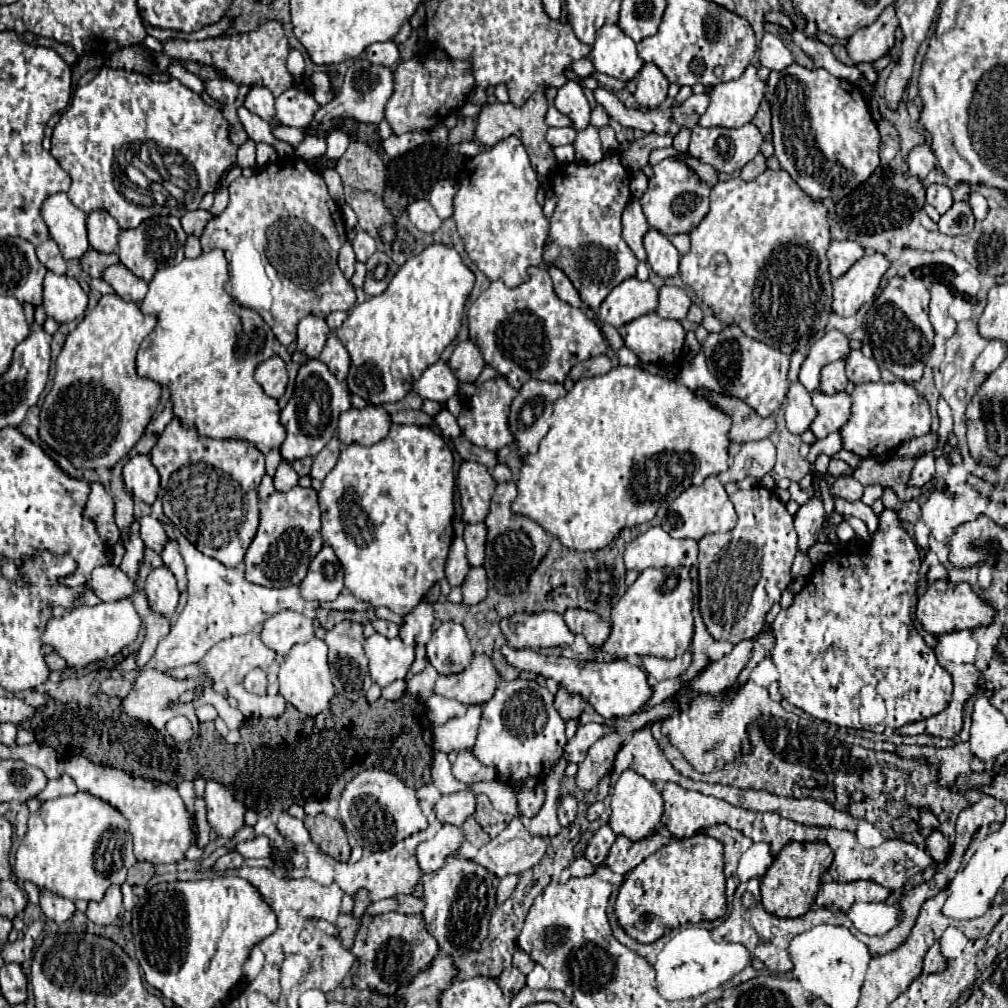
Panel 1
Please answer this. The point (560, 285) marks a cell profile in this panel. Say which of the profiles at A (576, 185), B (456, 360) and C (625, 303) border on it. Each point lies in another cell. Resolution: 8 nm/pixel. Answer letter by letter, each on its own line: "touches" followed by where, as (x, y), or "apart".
A: touches (570, 281)
B: apart
C: apart

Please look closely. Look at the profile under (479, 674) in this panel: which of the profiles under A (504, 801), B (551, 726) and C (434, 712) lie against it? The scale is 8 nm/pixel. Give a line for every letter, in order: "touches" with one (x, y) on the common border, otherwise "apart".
A: apart
B: touches (493, 694)
C: touches (452, 698)

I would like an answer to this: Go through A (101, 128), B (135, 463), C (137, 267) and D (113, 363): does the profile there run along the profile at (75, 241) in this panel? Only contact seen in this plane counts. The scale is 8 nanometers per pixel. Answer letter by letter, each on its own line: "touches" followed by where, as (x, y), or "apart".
A: touches (75, 204)
B: apart
C: apart
D: apart

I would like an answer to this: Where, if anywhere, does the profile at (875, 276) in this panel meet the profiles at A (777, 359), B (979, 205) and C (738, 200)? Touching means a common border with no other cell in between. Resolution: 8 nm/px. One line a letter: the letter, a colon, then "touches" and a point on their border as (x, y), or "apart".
A: apart
B: apart
C: touches (831, 295)

